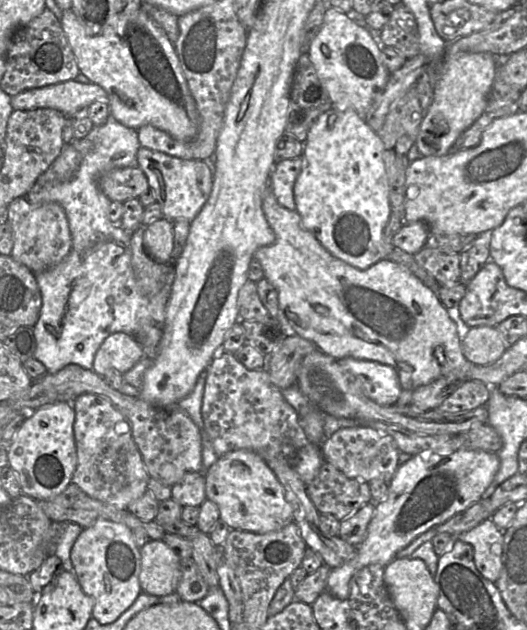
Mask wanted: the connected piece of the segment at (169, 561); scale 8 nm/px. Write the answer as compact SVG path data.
M151 539L140 549L139 583L142 592L166 596L176 592L181 579L180 558L162 540Z

